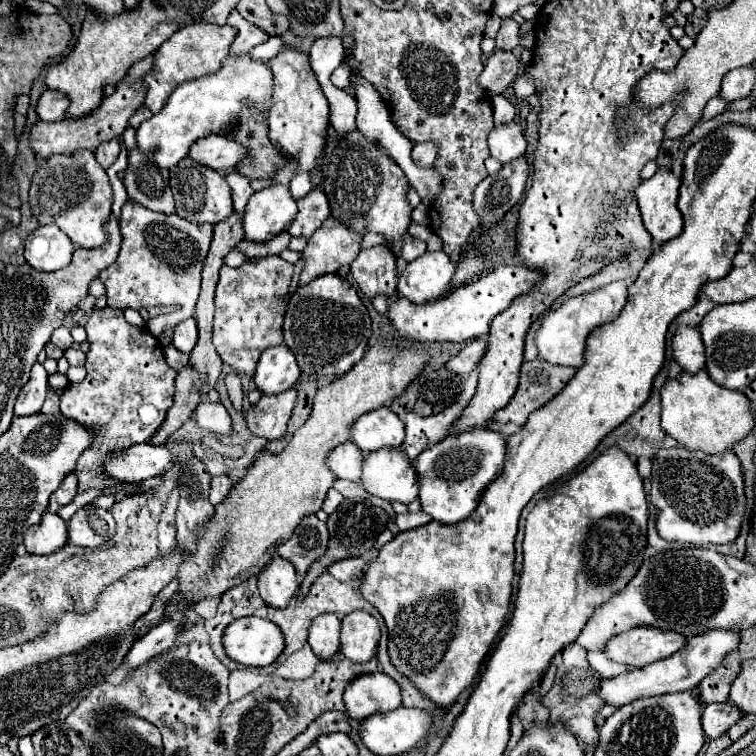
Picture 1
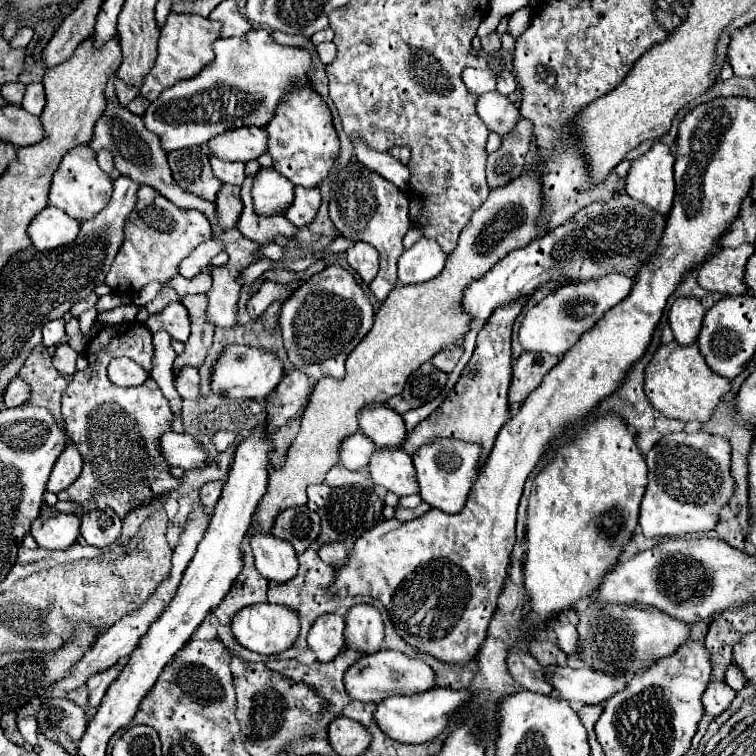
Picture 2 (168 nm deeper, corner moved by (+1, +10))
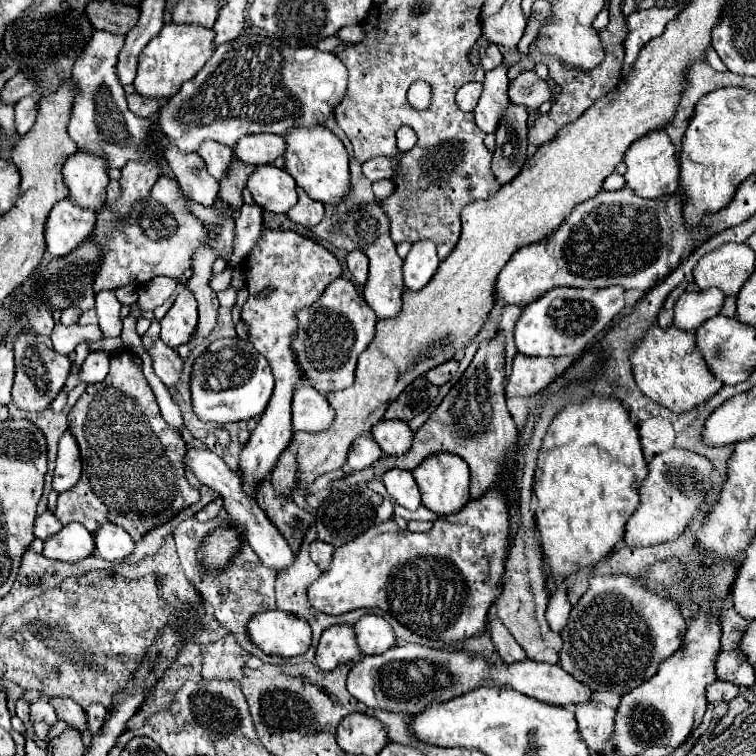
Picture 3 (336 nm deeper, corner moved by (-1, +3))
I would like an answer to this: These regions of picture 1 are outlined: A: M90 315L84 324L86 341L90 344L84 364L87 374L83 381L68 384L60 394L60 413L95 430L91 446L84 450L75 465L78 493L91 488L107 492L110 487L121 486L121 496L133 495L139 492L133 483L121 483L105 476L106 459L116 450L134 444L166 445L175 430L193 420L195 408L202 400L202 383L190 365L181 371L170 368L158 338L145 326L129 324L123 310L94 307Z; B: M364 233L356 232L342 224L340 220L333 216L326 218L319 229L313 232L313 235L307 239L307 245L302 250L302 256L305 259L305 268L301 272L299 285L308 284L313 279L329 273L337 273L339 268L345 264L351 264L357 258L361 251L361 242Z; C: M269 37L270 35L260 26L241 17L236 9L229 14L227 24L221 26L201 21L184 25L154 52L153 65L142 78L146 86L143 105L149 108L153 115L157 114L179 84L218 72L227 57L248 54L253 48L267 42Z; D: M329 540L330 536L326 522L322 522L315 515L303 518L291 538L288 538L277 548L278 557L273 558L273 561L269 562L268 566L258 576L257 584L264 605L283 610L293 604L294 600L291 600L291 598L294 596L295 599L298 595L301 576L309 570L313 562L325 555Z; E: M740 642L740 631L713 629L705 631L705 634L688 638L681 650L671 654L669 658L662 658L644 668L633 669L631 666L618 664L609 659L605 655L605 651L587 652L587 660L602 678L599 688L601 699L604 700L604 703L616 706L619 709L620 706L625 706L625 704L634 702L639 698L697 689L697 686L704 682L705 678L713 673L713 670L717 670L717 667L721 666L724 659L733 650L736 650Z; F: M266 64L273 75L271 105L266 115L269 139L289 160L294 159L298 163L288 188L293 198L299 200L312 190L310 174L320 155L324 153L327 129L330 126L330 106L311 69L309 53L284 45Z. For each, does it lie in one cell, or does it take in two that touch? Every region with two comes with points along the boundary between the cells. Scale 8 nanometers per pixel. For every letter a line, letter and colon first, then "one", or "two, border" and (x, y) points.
A: two, border (178, 371), (173, 380), (171, 404), (167, 408), (163, 420), (148, 441)
B: one
C: two, border (226, 24), (232, 25), (237, 30), (231, 44), (232, 54)
D: two, border (278, 557), (287, 560), (300, 576)
E: two, border (633, 669), (617, 675), (602, 679)
F: one

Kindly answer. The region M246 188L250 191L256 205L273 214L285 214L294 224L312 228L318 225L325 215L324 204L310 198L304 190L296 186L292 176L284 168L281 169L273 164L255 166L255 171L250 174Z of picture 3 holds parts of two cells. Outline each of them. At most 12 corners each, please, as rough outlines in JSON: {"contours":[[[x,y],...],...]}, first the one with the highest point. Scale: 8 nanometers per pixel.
{"contours":[[[255,166],[246,184],[264,211],[285,214],[297,186],[284,168]],[[297,187],[297,202],[285,215],[312,228],[325,215],[324,204]]]}

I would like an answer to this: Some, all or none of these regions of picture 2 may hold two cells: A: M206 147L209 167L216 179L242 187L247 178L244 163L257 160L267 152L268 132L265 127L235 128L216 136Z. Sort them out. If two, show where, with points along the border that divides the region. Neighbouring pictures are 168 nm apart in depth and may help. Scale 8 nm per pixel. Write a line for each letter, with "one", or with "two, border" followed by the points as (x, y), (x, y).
A: two, border (209, 155), (215, 155), (230, 161), (237, 160), (243, 163)

